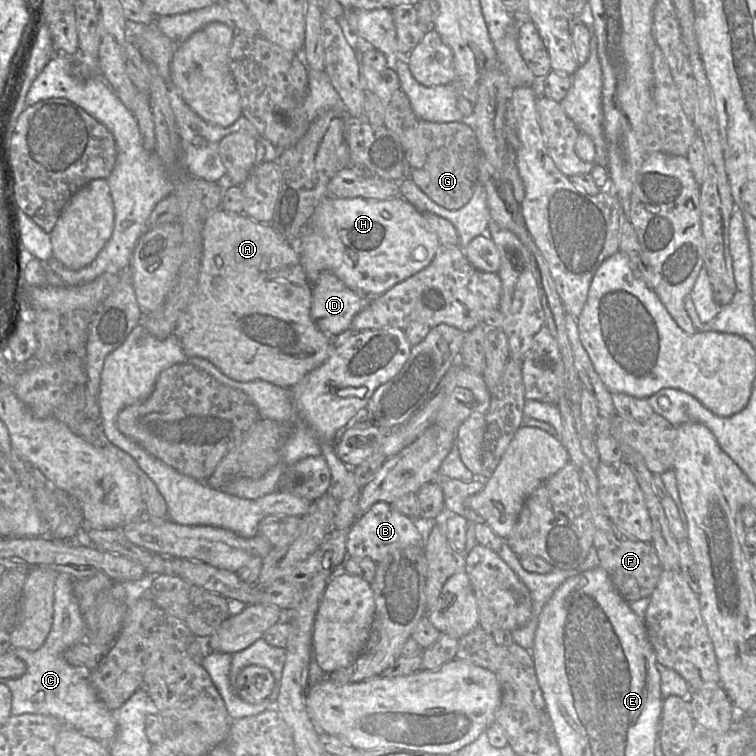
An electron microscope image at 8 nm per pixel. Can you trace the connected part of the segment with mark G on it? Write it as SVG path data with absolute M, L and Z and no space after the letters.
M398 89L387 106L384 125L399 137L410 178L421 191L447 210L458 210L467 204L479 182L480 172L480 151L475 133L467 122L421 120L413 112L406 94Z

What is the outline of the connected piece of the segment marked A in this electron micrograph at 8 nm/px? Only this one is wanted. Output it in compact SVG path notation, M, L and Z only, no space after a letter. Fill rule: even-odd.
M222 208L212 212L205 220L203 231L203 256L199 272L198 283L194 294L180 318L172 334L179 340L185 354L189 357L201 357L209 360L228 377L241 381L266 381L282 388L292 388L307 373L324 363L333 350L332 339L323 333L315 324L311 316L312 284L309 282L297 253L270 224L254 221L249 216L228 213Z

